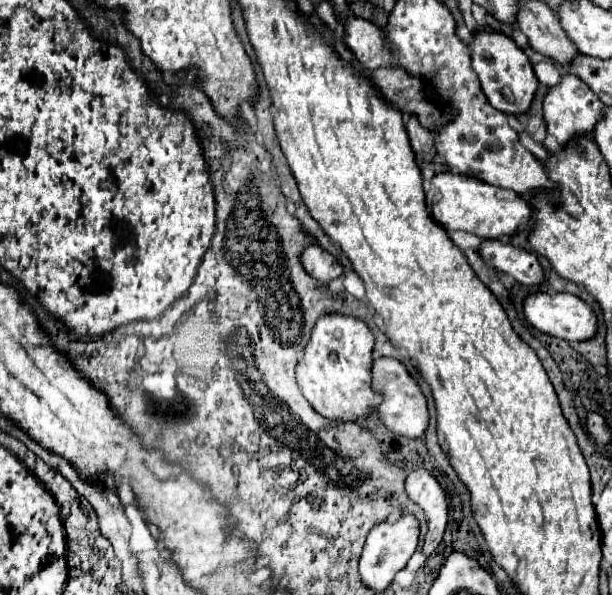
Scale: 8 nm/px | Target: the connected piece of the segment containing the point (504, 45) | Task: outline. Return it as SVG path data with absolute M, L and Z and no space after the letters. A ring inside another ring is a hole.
M478 28L472 34L472 38L468 42L468 50L472 54L470 56L472 58L472 68L480 78L480 84L482 84L482 90L484 90L488 102L496 110L506 112L506 114L526 112L532 98L534 98L538 80L534 76L532 64L530 64L528 56L524 54L524 50L510 36L506 36L502 32L496 32L496 30L488 32L484 28Z

